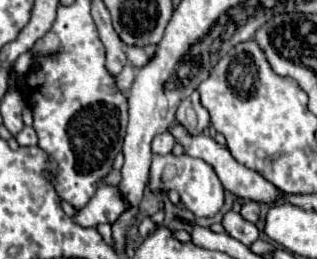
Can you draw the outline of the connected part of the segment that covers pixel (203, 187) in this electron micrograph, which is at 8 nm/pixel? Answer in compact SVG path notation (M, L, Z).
M155 155L153 157L153 165L151 165L151 179L149 179L153 189L159 191L169 191L175 189L181 195L183 205L197 217L213 217L221 211L223 203L225 203L225 191L221 181L217 179L215 171L211 165L207 165L203 159L195 159L189 155Z

